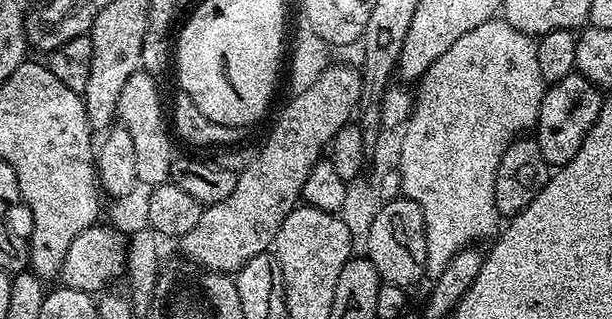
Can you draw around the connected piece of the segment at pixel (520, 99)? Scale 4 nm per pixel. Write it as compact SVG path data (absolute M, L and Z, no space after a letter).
M498 17L490 18L485 24L477 24L473 32L465 32L452 46L441 56L423 75L418 83L419 94L417 90L417 101L414 103L411 115L402 127L403 139L399 142L399 163L397 169L401 176L402 197L413 200L421 208L421 216L425 216L425 252L427 253L426 273L434 276L440 274L462 250L474 247L479 244L482 238L491 240L498 235L501 229L501 215L497 212L495 203L495 181L497 180L497 168L501 164L501 156L509 148L509 144L516 138L526 135L539 119L539 109L543 99L545 83L541 76L541 68L537 64L537 48L535 47L536 39L530 34L517 32L508 22L500 20Z

